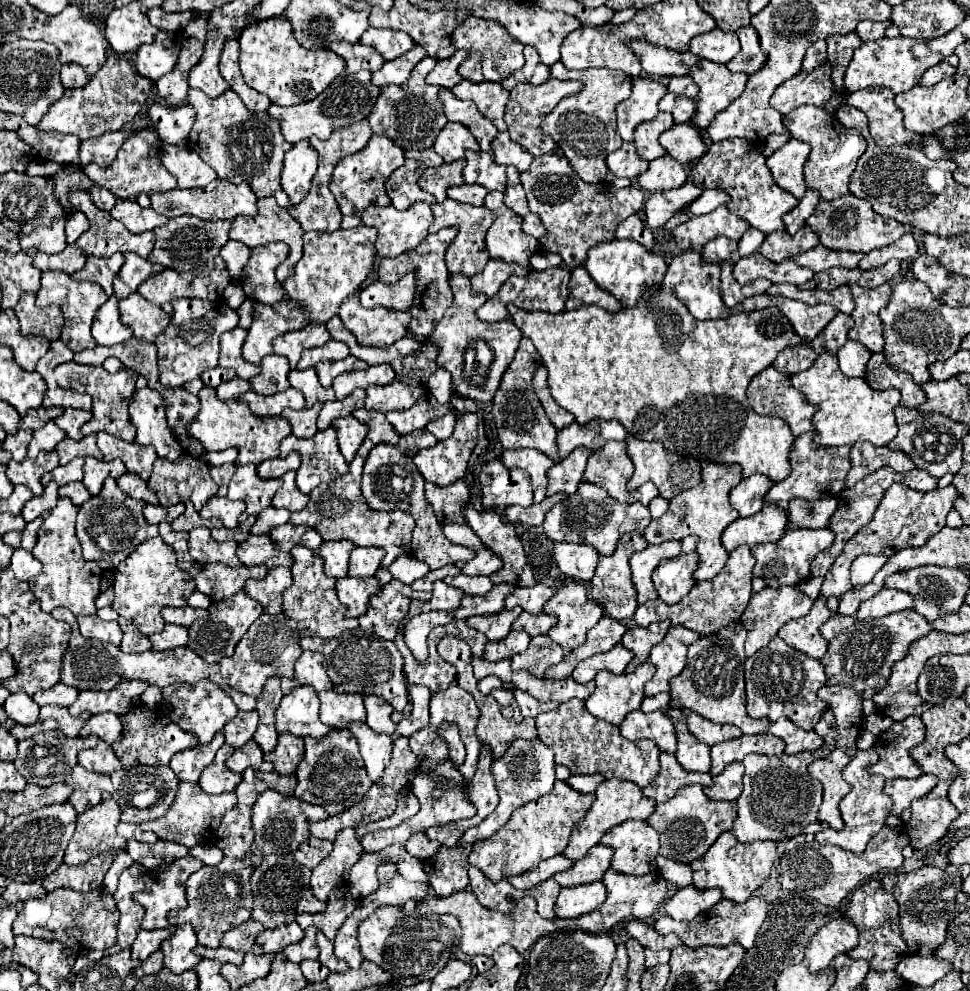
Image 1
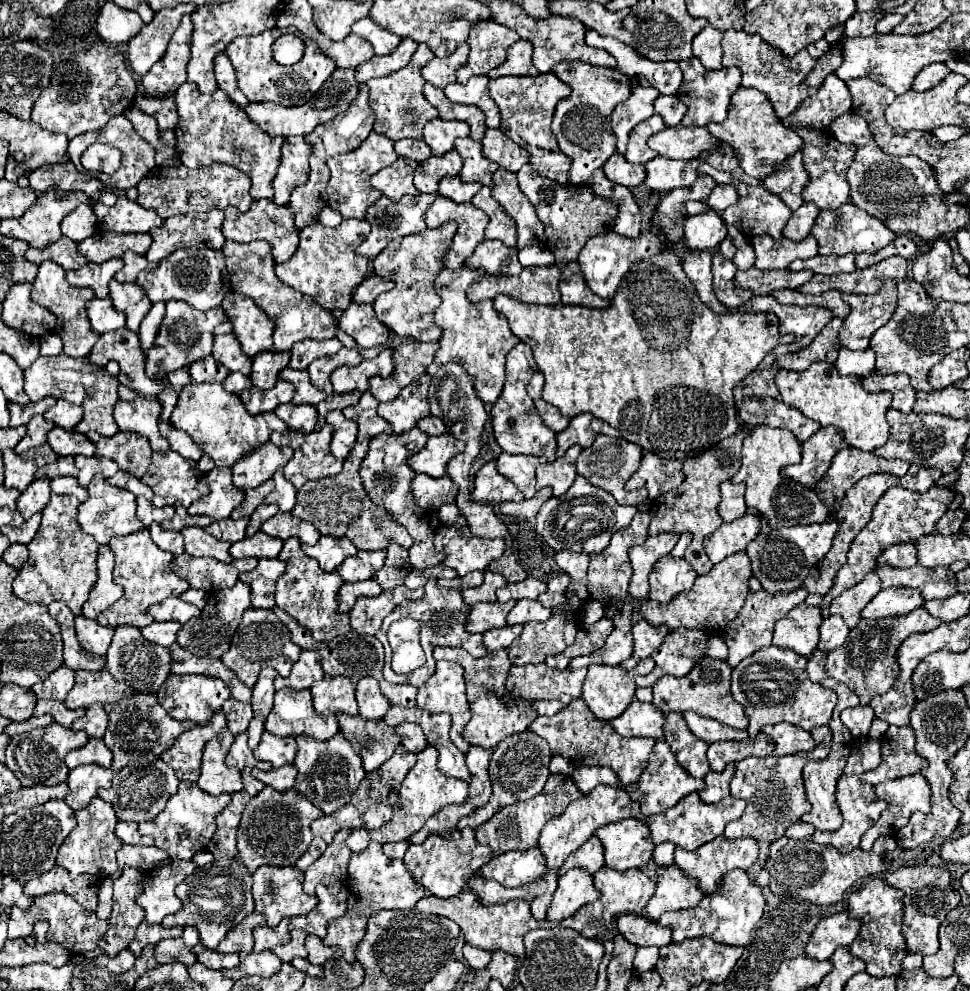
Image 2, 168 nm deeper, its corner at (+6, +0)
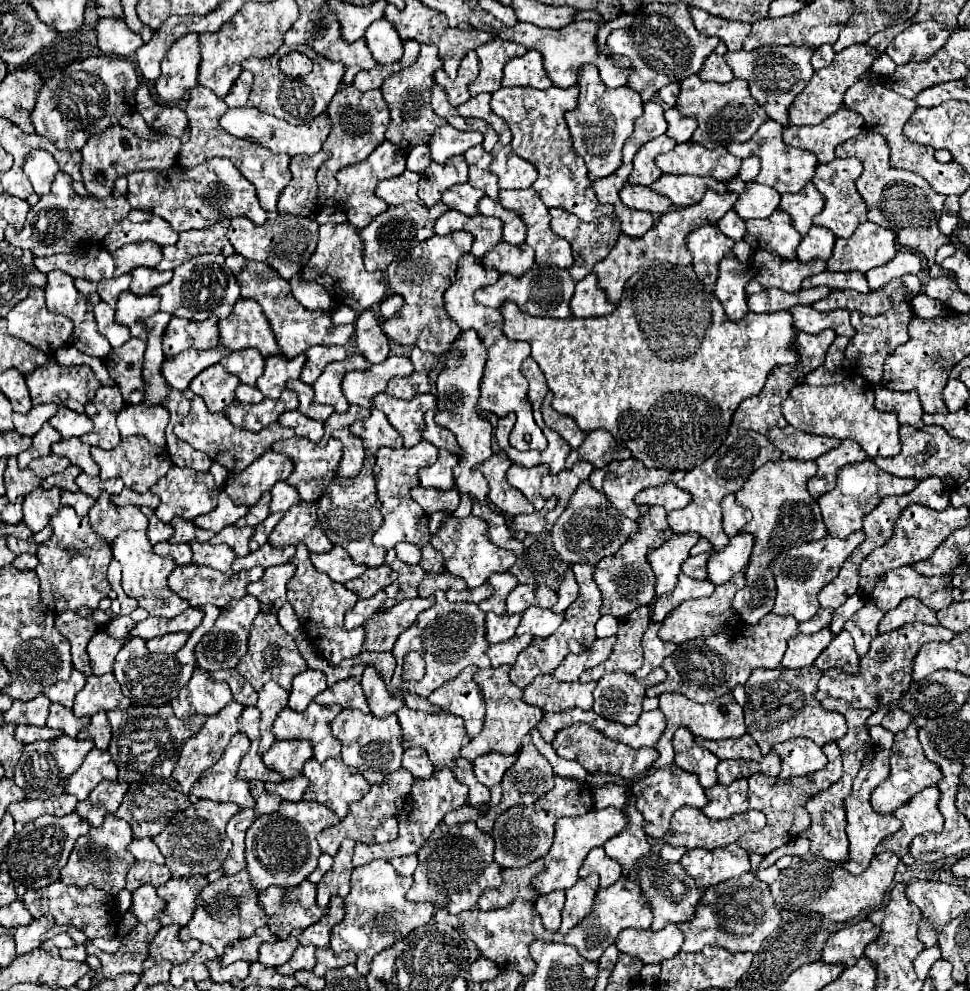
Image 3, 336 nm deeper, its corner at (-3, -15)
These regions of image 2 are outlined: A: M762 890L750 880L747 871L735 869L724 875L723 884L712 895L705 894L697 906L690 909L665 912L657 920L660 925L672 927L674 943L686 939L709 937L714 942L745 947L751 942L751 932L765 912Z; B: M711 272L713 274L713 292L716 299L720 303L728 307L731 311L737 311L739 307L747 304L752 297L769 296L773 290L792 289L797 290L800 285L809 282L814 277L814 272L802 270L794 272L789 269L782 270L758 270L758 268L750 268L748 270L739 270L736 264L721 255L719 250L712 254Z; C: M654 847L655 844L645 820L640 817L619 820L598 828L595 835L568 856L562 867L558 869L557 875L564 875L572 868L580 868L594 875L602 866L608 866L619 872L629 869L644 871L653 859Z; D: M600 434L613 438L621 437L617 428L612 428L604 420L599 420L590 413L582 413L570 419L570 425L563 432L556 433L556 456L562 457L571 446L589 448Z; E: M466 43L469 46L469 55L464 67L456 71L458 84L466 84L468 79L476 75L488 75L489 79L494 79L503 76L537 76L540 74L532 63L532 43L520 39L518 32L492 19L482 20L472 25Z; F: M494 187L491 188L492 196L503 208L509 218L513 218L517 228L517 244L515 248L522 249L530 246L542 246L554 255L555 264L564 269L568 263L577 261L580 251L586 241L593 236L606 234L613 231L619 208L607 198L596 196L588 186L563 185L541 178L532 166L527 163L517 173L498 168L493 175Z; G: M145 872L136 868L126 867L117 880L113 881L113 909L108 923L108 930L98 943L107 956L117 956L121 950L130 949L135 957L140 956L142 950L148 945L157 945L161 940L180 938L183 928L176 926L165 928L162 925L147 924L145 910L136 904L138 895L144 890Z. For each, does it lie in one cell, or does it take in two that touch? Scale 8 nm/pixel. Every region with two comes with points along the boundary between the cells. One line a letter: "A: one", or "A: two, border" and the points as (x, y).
A: one
B: two, border (738, 270), (735, 272), (733, 282), (738, 287), (748, 289), (753, 296)
C: two, border (595, 834), (604, 850), (605, 865)
D: one
E: two, border (520, 39), (506, 50), (505, 59), (486, 74)
F: two, border (517, 173), (516, 179), (519, 189), (535, 209), (537, 217), (544, 226), (545, 246)
G: two, border (144, 921), (135, 929), (134, 936), (127, 946), (128, 948)

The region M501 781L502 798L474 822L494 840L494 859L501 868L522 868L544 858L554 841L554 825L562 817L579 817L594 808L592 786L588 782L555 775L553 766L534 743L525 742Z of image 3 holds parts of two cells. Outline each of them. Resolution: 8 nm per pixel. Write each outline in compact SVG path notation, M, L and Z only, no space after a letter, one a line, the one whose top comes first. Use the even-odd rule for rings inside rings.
M530 741L525 742L521 750L516 754L516 757L515 763L510 765L507 771L505 771L505 774L503 774L501 781L501 802L489 809L485 815L479 816L474 822L477 824L477 827L485 833L492 833L495 819L497 819L497 816L501 815L501 813L505 813L505 811L508 811L511 807L533 806L533 803L545 797L549 791L553 790L555 778L553 766L551 766L551 763L549 763L546 757L541 755L541 752L537 750L534 743L530 743Z
M555 775L553 790L538 799L533 806L511 807L497 816L493 831L494 859L501 868L522 868L544 858L554 841L554 825L562 817L579 817L594 808L592 786L588 782L564 779Z

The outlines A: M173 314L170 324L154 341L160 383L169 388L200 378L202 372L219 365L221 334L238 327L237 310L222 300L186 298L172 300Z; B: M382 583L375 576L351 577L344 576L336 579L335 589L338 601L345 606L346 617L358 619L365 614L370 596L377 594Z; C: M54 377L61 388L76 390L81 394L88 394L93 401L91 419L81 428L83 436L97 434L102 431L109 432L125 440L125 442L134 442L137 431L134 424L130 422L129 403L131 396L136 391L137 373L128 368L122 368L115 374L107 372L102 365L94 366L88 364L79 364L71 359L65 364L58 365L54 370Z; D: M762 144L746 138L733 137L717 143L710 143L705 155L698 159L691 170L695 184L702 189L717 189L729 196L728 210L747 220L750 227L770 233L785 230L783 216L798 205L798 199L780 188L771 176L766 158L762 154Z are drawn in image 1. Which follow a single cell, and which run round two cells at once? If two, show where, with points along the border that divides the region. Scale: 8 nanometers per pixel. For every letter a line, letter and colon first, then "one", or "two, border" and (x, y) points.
A: one
B: one
C: one
D: one

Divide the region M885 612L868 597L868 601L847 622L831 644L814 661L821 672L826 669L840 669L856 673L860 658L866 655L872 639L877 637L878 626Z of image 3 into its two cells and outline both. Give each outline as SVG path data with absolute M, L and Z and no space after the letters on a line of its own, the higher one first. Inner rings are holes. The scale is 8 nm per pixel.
M868 597L868 601L847 622L844 629L854 639L854 649L862 658L866 655L872 639L877 637L878 626L885 612Z
M844 628L834 635L831 644L814 661L815 667L821 672L836 668L847 673L856 673L859 663L860 657L854 649L854 639Z

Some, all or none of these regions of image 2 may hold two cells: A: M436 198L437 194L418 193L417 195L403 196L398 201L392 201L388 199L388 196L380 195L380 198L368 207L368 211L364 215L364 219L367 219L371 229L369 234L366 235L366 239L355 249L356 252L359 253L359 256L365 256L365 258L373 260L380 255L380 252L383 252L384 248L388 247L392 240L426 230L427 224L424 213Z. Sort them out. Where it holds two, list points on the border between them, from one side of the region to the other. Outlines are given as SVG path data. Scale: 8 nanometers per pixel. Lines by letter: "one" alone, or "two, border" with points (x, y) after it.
A: one

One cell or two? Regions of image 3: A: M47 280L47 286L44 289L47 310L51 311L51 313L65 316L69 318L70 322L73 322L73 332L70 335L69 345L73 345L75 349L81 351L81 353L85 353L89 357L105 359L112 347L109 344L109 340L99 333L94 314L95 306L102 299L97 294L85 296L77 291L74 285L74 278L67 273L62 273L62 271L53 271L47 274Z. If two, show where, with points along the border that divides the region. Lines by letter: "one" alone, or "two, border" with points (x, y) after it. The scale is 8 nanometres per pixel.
A: one

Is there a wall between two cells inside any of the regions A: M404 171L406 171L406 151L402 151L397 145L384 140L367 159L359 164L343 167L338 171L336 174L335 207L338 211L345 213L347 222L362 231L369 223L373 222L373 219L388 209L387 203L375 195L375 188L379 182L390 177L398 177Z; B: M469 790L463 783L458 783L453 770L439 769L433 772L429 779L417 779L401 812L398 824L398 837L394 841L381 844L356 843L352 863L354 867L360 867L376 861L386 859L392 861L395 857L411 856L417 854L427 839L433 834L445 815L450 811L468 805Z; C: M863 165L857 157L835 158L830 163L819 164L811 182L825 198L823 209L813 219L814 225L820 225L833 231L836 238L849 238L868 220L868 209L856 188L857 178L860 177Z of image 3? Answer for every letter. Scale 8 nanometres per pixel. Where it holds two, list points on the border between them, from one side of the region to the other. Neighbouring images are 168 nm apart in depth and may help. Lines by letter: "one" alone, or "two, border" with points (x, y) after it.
A: one
B: one
C: one

